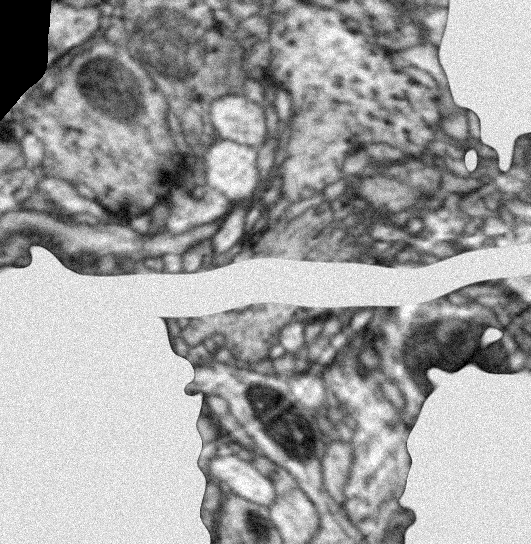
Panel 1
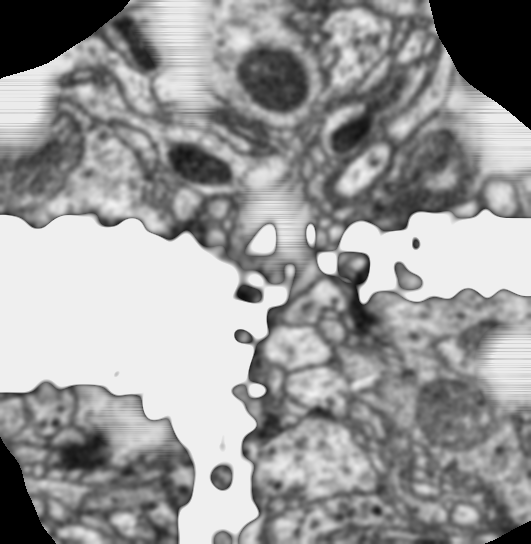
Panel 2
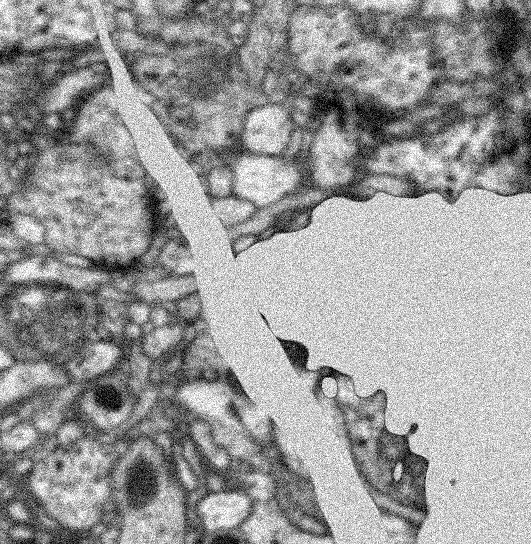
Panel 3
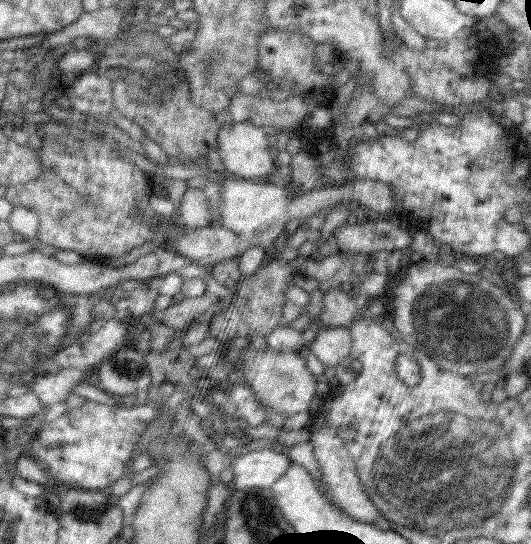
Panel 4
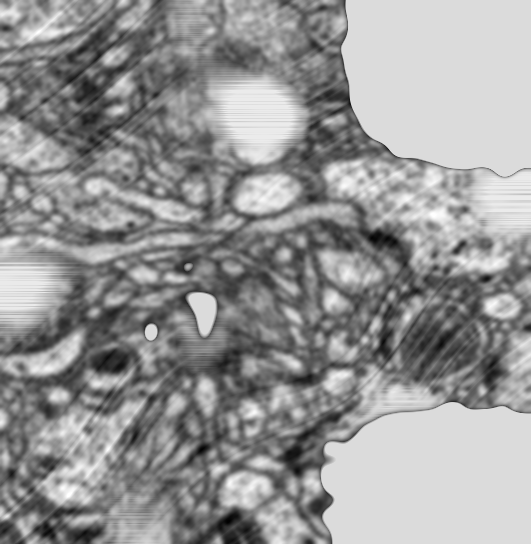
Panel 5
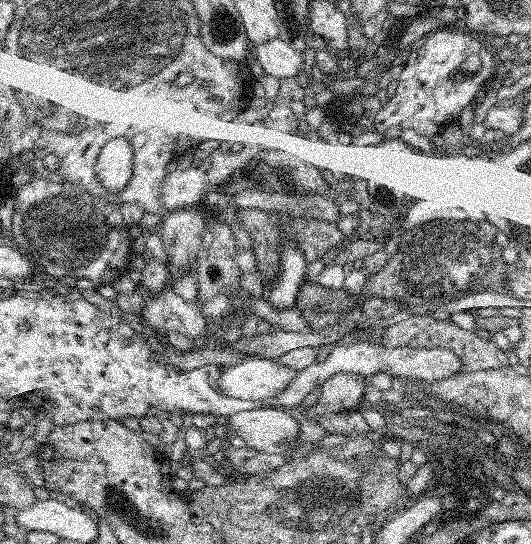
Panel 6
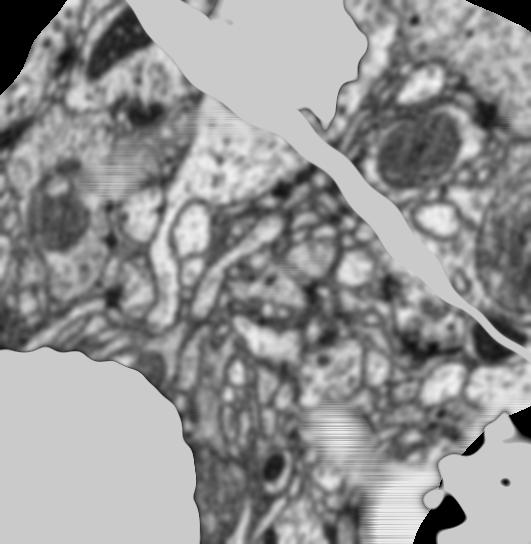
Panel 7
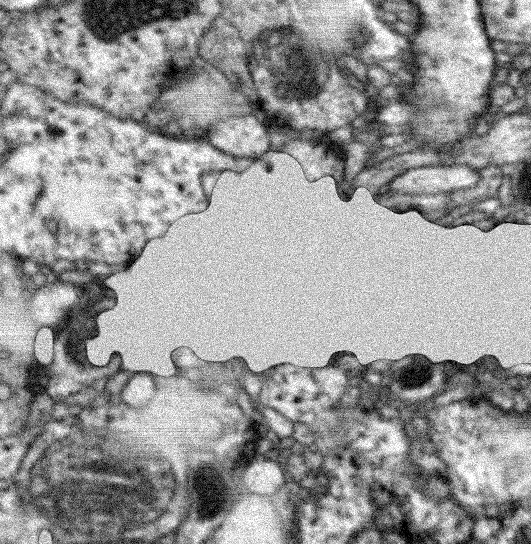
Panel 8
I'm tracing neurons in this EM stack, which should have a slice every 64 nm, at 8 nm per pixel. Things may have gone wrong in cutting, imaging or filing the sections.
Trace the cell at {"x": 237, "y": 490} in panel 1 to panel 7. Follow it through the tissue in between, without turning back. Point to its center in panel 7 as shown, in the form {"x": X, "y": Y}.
{"x": 443, "y": 384}

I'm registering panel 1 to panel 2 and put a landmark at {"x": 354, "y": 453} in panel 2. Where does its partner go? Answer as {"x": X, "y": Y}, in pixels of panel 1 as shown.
{"x": 282, "y": 38}

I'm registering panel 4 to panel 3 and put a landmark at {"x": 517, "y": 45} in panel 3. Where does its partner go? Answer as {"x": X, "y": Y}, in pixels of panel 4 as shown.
{"x": 488, "y": 71}

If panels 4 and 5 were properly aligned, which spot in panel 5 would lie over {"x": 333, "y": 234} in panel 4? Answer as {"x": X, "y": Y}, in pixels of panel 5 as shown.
{"x": 321, "y": 259}

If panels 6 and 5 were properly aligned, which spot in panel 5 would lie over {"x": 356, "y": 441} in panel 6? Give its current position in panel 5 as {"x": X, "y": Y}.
{"x": 185, "y": 129}

